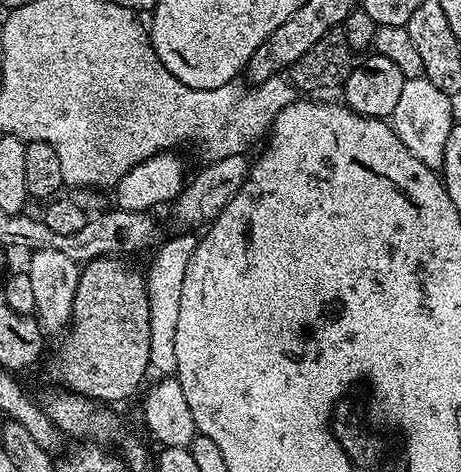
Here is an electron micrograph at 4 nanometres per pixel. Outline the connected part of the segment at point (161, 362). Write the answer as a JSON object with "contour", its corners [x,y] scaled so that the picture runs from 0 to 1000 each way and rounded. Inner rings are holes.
{"contour":[[[401,489],[395,502],[375,502],[341,538],[332,544],[332,555],[323,561],[323,578],[319,570],[319,602],[323,608],[323,657],[328,659],[328,752],[323,754],[323,771],[334,784],[343,782],[343,792],[349,794],[375,794],[384,788],[384,763],[380,761],[380,693],[388,693],[388,633],[397,625],[397,583],[406,583],[406,557],[414,557],[414,540],[423,532],[427,521],[430,504],[425,500],[416,502],[416,492]]]}

